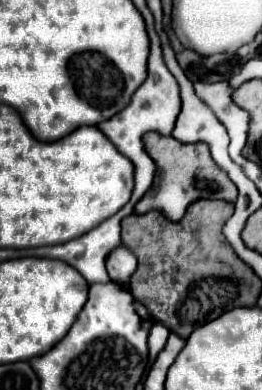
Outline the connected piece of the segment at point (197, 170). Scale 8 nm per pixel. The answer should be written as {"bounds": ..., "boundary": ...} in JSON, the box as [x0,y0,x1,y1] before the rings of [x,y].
{"bounds":[135,132,237,220],"boundary":[[[159,132],[145,134],[145,150],[157,164],[157,176],[149,192],[139,200],[135,214],[145,214],[149,210],[163,212],[169,220],[181,220],[187,206],[199,198],[219,198],[219,200],[237,200],[237,186],[231,182],[225,170],[221,170],[209,152],[205,142],[181,144],[173,136],[163,136]]]}

